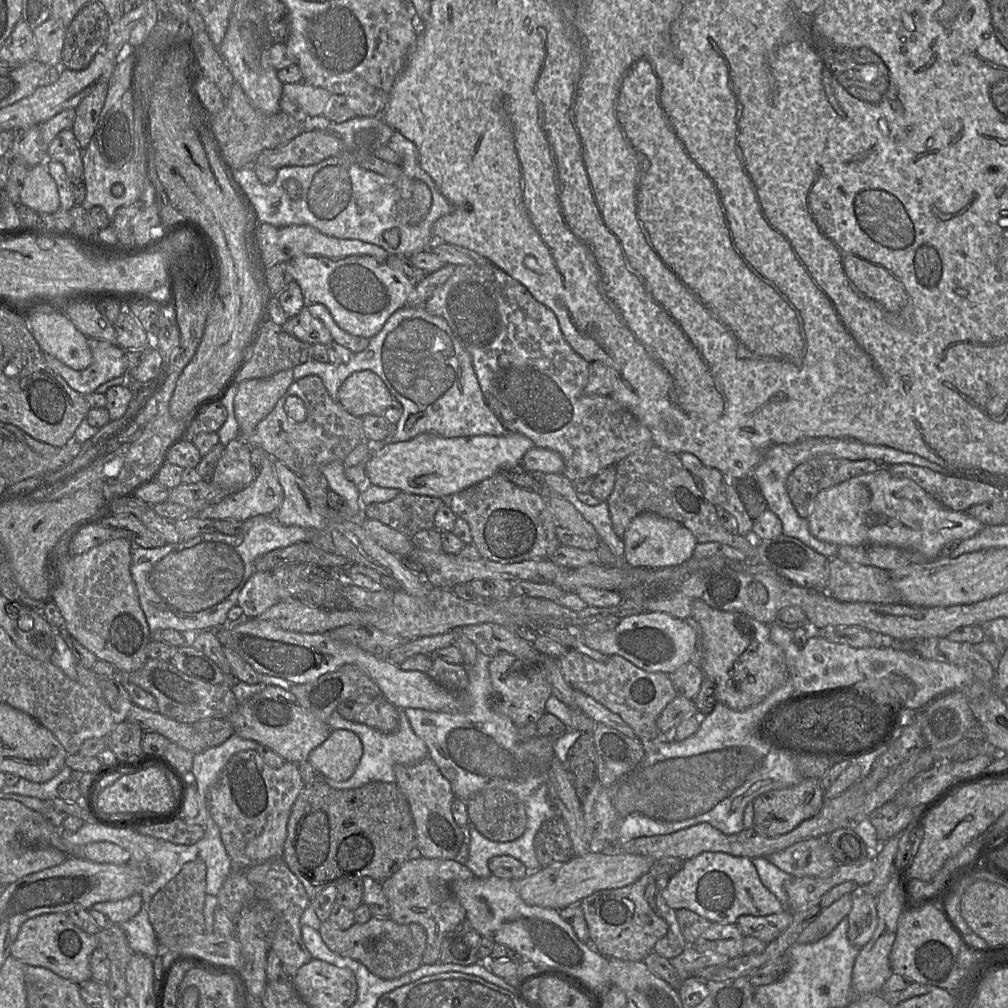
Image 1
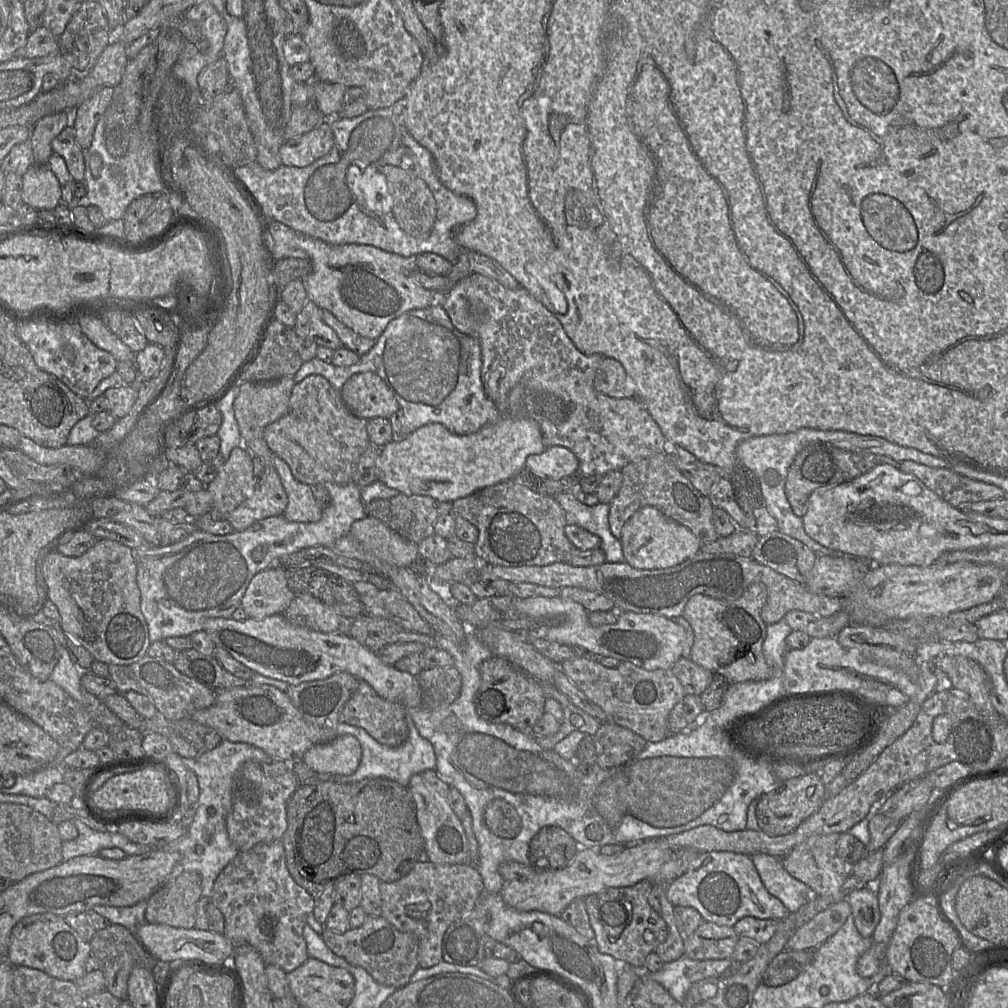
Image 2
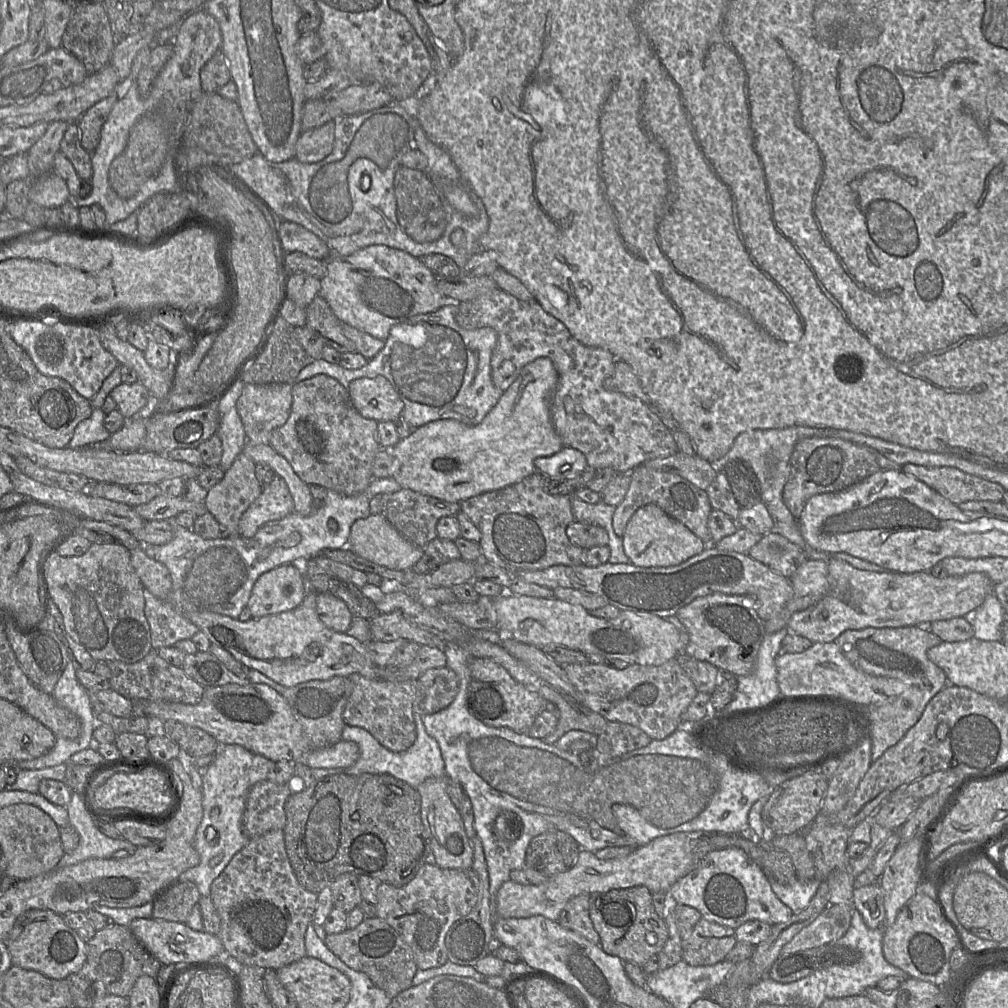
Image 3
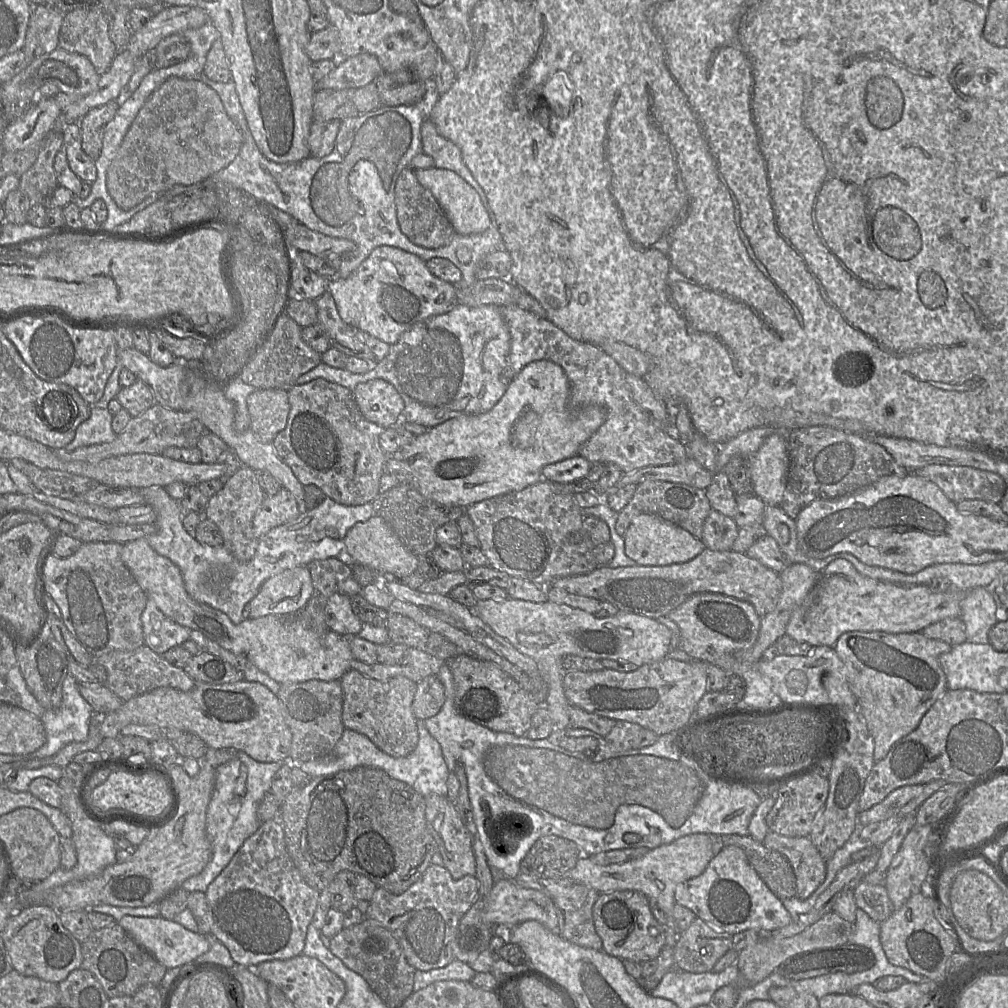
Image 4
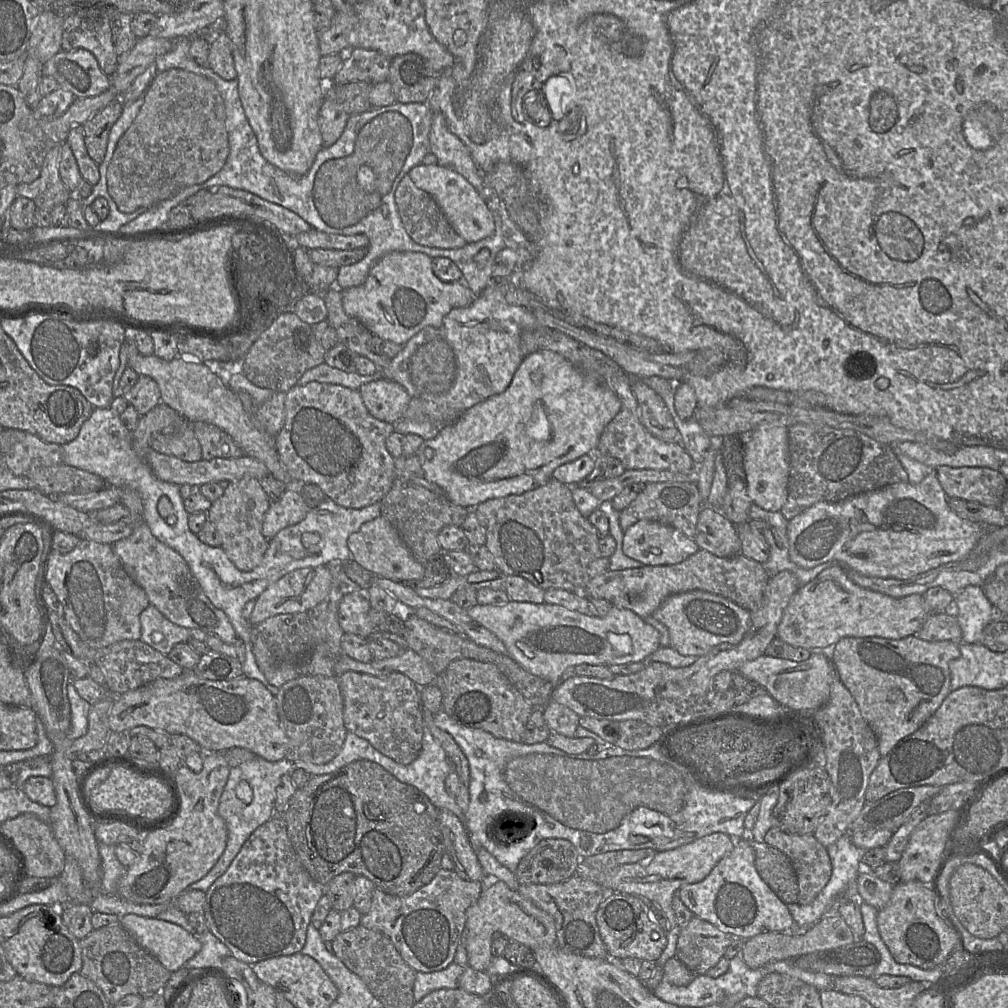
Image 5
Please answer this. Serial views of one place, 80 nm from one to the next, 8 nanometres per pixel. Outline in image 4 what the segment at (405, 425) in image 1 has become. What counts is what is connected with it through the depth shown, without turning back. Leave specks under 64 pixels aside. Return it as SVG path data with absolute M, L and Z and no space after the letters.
M456 303L444 314L435 315L415 323L399 340L391 345L388 355L377 361L374 367L363 374L335 368L321 362L297 379L302 385L317 378L340 384L353 390L359 383L372 379L384 379L391 383L404 401L402 422L410 422L432 428L460 415L488 412L503 396L508 385L502 372L507 365L510 349L510 334L502 314L501 306L494 304L467 306Z

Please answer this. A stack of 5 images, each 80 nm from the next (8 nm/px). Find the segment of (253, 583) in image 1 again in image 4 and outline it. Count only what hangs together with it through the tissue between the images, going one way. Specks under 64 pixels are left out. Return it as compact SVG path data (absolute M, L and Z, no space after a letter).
M306 566L284 570L268 578L249 602L251 619L267 615L296 615L313 594L310 571Z

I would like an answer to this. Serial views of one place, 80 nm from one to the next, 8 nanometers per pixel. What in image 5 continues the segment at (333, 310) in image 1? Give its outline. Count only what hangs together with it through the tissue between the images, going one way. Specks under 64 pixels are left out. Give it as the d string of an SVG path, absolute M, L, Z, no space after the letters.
M392 251L383 255L372 266L365 282L359 286L341 290L345 312L361 322L373 335L404 345L427 326L440 327L444 317L453 309L470 306L476 295L463 282L444 282L434 273L433 258L412 251Z

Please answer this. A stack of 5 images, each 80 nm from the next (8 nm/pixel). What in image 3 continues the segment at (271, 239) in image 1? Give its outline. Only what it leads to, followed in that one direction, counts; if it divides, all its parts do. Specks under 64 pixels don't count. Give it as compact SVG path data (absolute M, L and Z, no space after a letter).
M277 215L275 222L285 253L298 251L319 260L326 260L330 256L328 245L302 225L287 220L281 221Z

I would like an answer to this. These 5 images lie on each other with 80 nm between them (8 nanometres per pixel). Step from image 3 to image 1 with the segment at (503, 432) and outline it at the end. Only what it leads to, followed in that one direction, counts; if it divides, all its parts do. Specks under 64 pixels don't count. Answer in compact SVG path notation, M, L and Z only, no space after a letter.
M508 432L502 436L478 435L454 438L423 433L408 441L383 445L378 451L373 452L365 466L365 471L371 485L397 488L409 494L447 499L457 492L498 474L503 466L522 463L525 453L533 447L535 446L530 438L514 432Z

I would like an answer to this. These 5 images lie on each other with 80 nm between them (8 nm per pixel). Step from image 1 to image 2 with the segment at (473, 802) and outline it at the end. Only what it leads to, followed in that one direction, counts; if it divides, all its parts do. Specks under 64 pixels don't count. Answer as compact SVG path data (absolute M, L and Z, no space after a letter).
M502 798L492 800L484 810L483 818L490 831L501 838L516 838L522 828L517 810Z

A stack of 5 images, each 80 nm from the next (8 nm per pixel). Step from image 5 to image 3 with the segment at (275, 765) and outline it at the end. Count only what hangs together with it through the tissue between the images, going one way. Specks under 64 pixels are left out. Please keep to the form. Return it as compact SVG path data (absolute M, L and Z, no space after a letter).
M237 744L220 746L214 761L202 770L203 817L194 839L194 847L200 855L200 862L183 872L178 881L193 882L201 896L210 896L212 882L250 840L243 828L246 798L254 784L268 778L274 763Z

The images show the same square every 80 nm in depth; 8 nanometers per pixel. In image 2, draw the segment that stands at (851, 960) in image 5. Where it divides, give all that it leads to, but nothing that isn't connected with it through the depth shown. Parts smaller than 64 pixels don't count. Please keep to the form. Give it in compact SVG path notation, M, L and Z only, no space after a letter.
M783 949L767 966L761 983L780 986L797 977L813 959L813 950Z

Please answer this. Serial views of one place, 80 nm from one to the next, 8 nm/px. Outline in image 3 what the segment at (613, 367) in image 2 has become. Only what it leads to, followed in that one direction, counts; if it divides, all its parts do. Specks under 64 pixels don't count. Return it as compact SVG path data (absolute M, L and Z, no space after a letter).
M624 361L616 362L614 372L605 379L603 387L608 391L622 393L629 398L638 399L644 404L652 406L639 378L630 365Z

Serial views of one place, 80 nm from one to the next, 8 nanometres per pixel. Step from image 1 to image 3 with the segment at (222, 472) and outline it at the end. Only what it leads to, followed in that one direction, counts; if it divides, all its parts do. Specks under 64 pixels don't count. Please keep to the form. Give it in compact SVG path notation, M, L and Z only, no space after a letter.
M241 452L223 478L208 490L206 511L227 528L230 536L238 536L241 516L262 489L255 476L255 463Z

